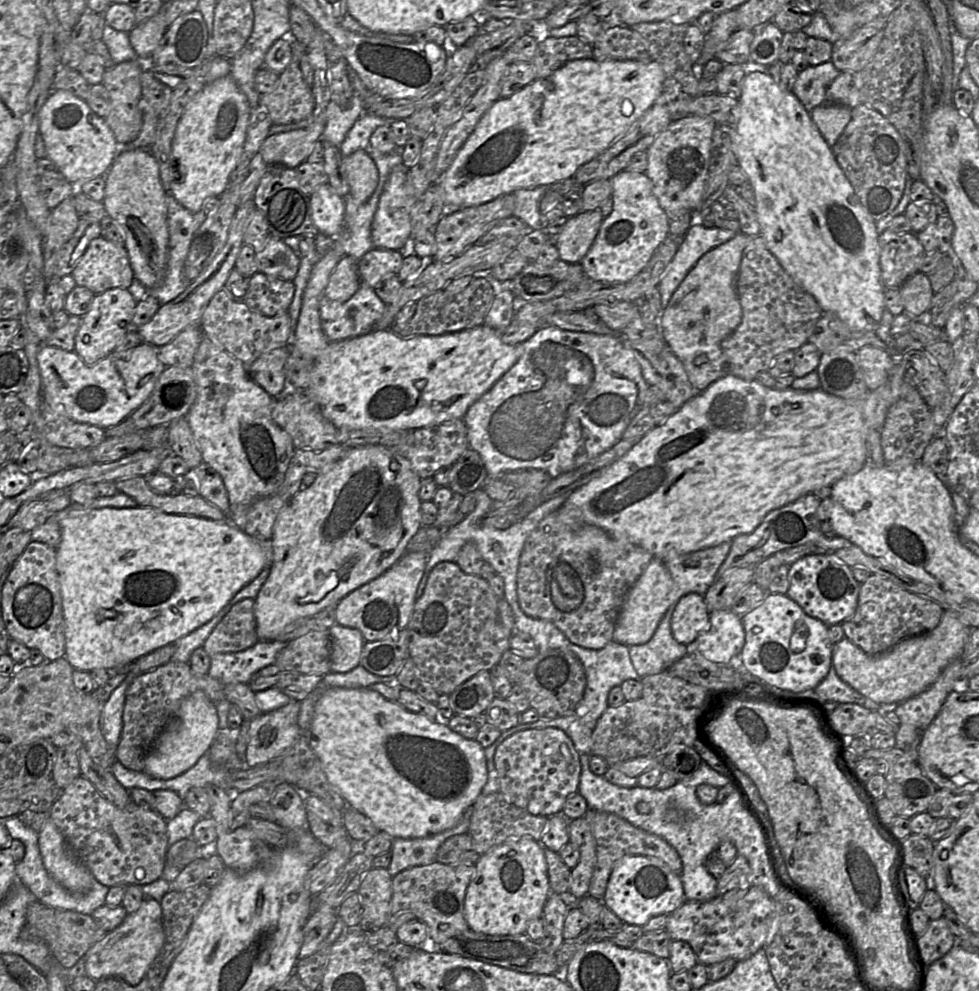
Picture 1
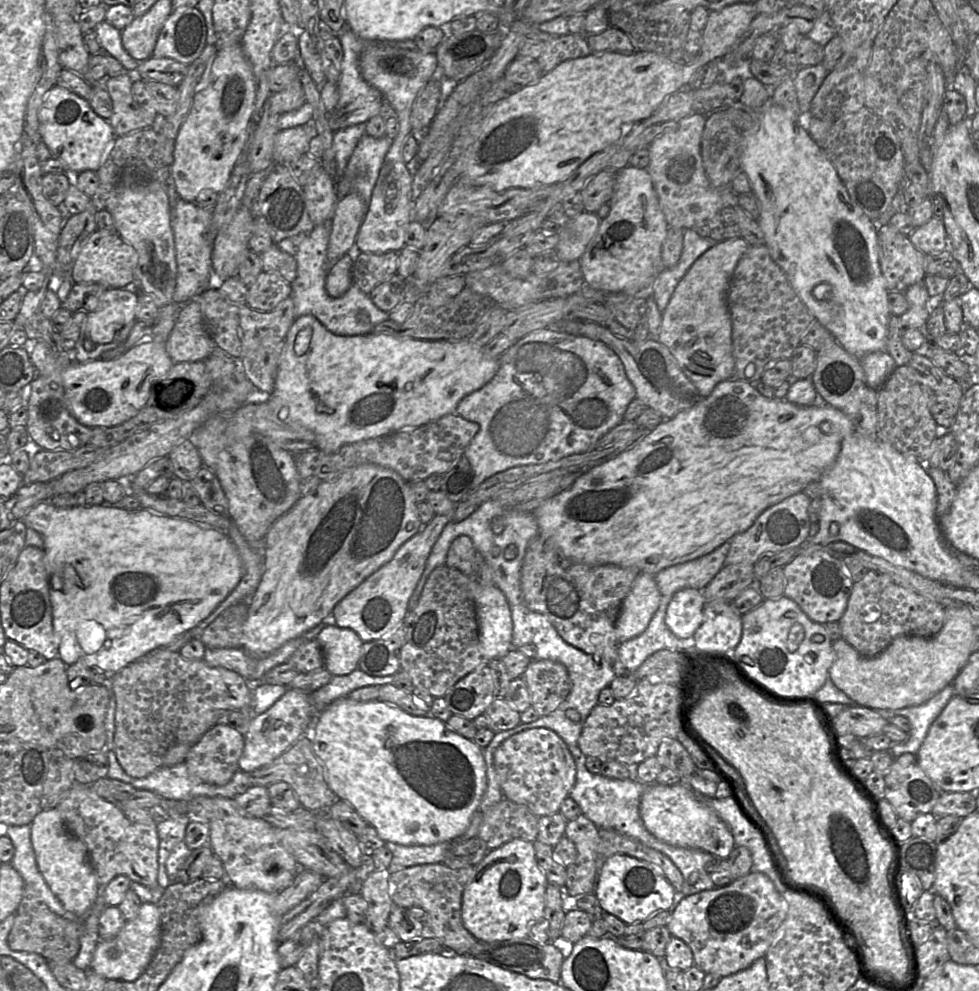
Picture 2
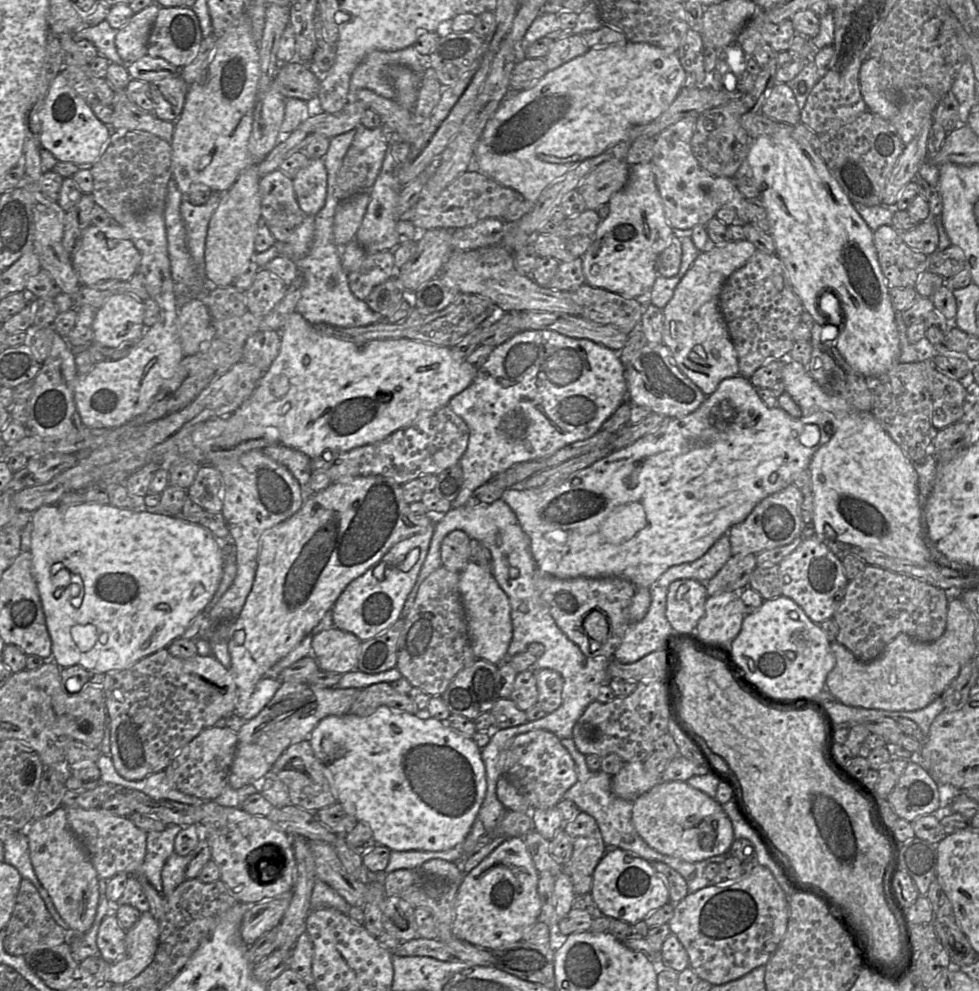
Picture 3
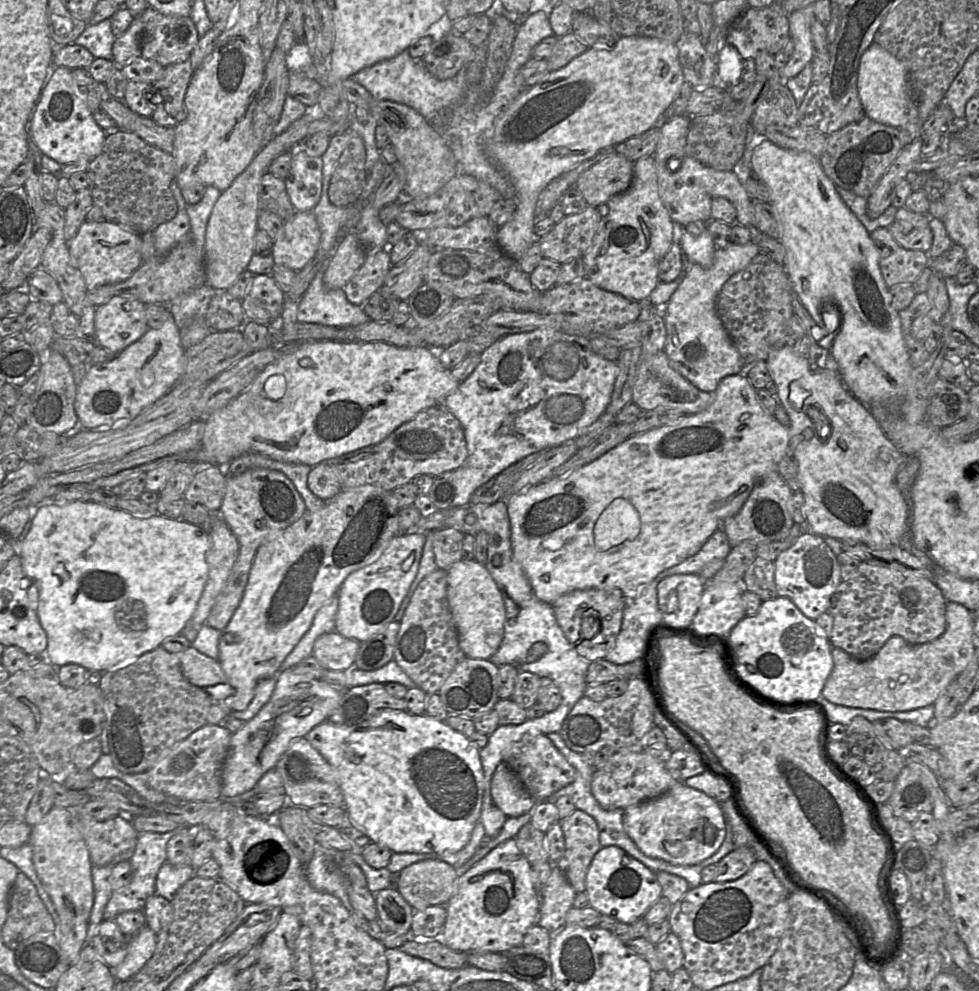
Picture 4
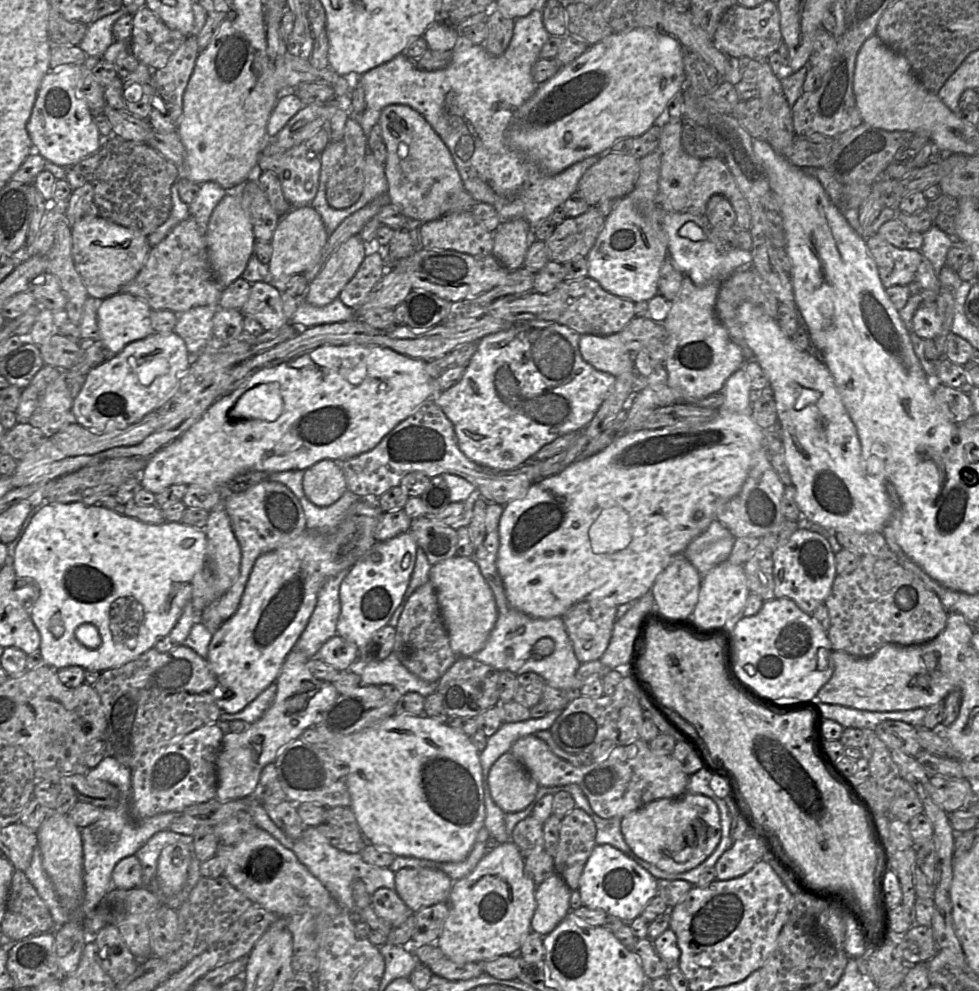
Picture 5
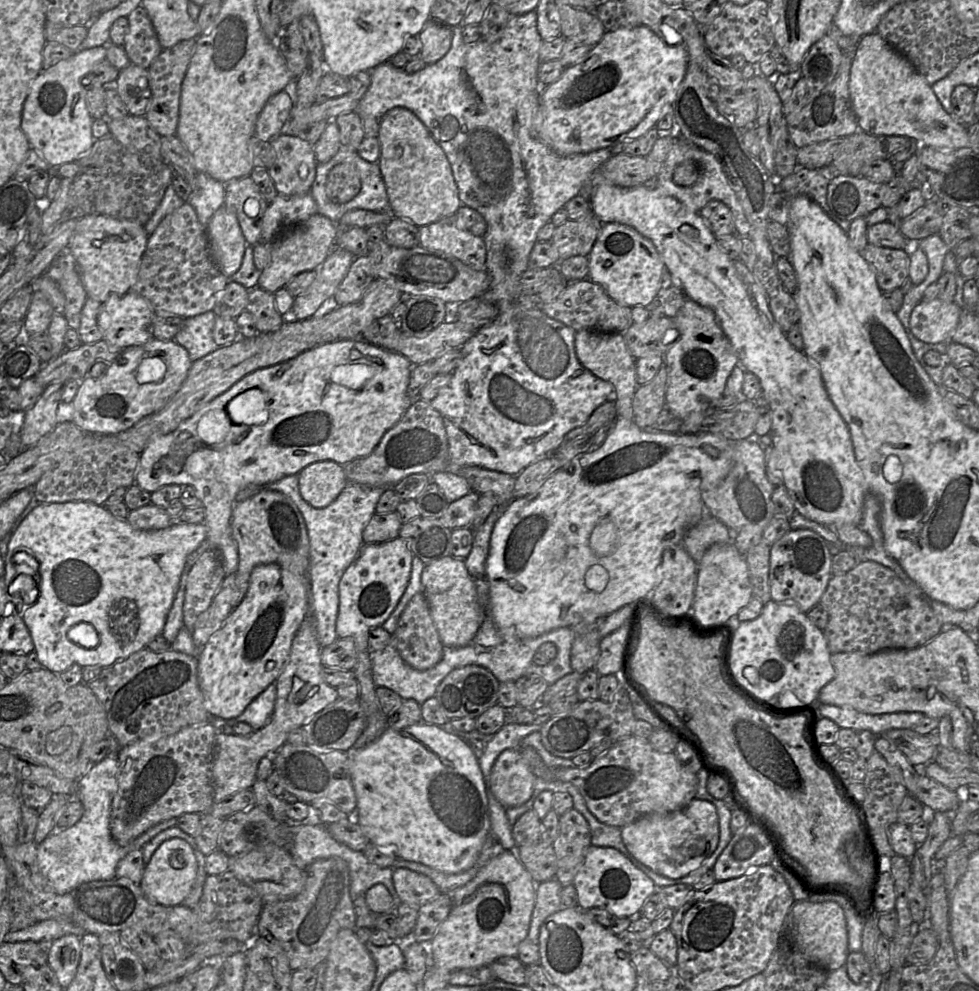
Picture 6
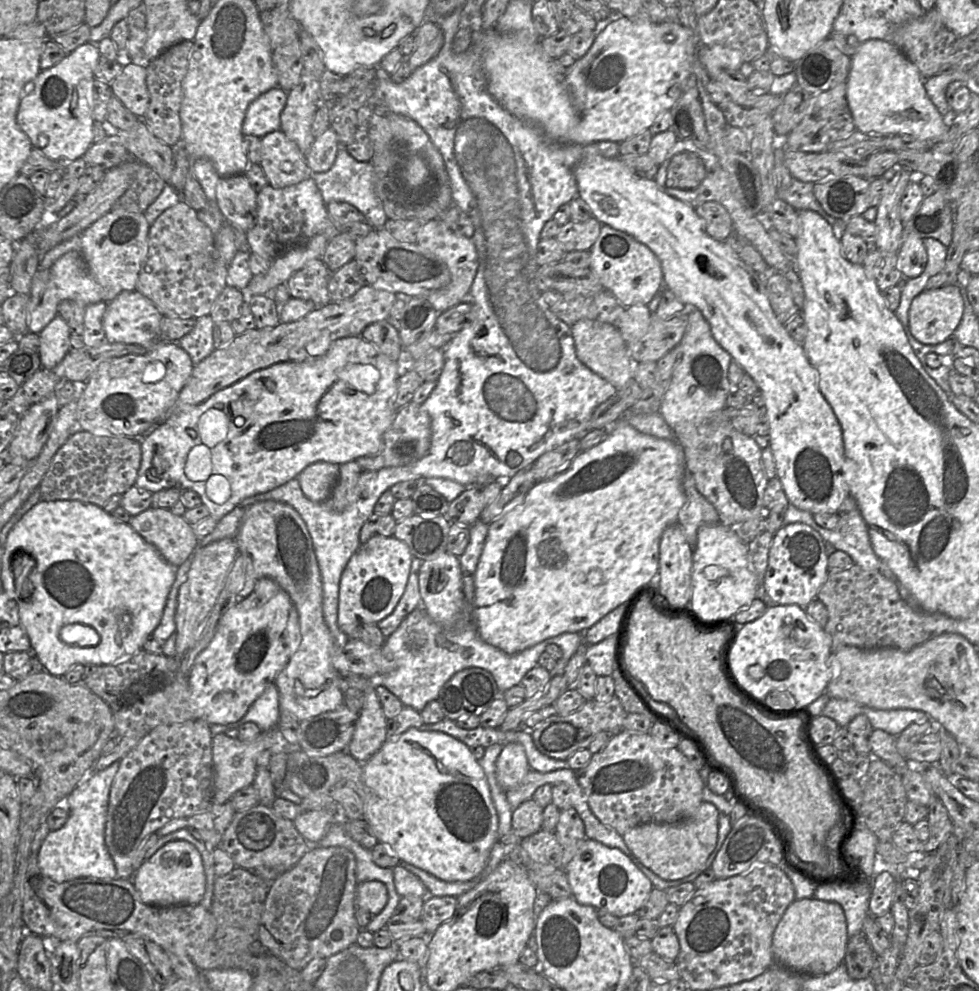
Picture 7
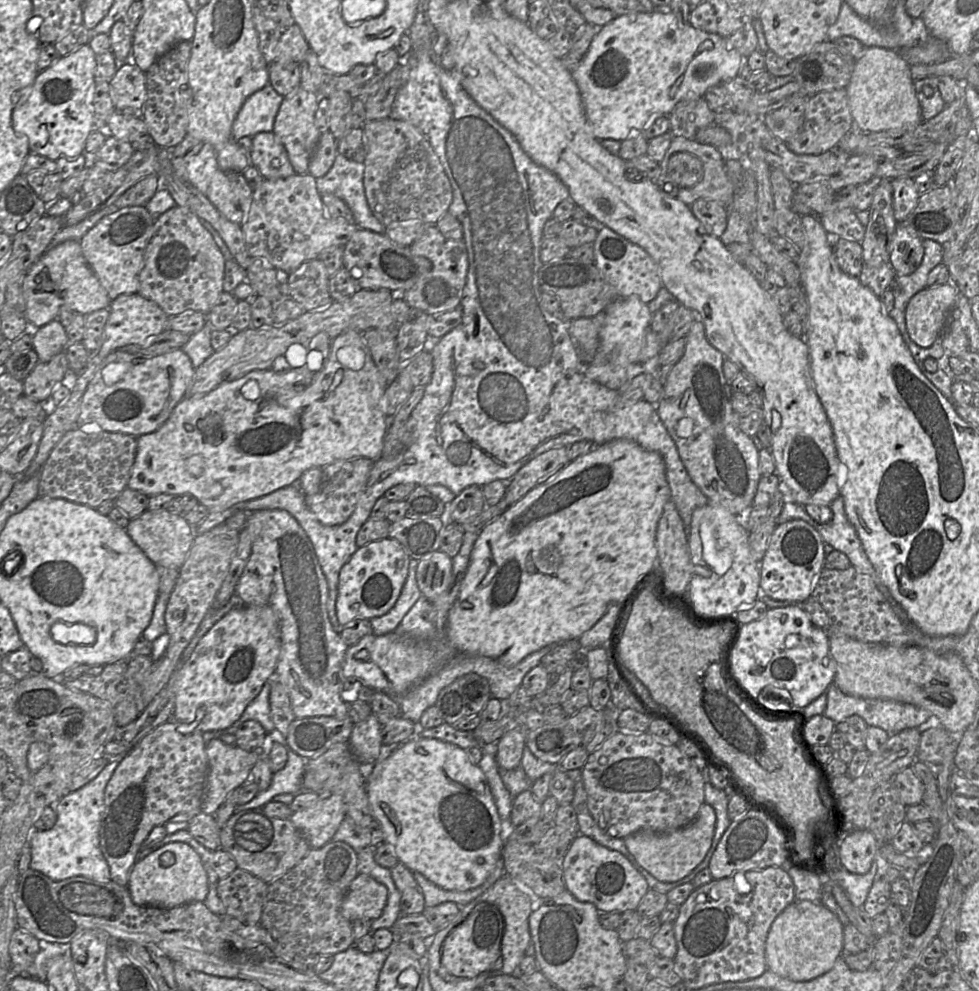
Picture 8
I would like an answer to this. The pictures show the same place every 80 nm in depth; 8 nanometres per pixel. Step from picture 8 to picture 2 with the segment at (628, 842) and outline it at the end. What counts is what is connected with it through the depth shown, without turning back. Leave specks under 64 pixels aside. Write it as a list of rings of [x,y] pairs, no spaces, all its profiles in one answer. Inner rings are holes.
[[[685,783],[648,784],[640,802],[640,816],[645,828],[658,840],[684,848],[700,849],[720,859],[728,859],[735,847],[733,835],[716,811],[702,801]]]

